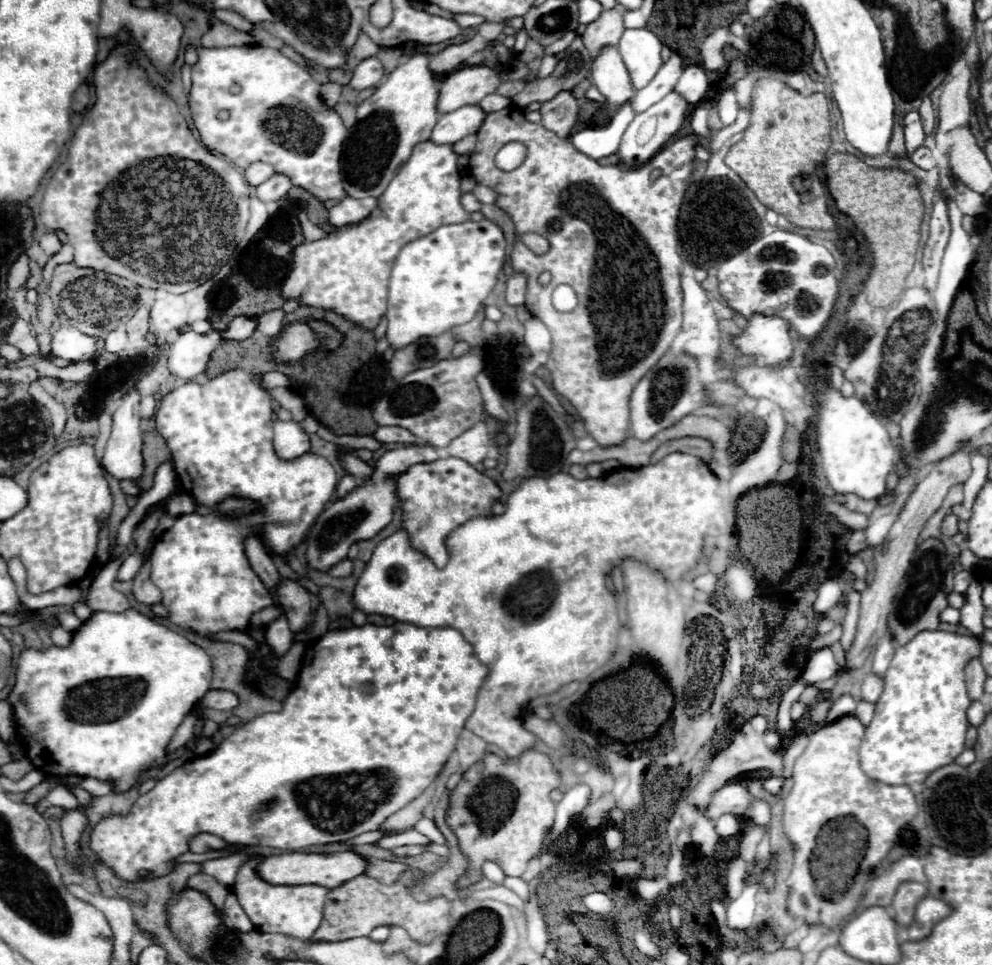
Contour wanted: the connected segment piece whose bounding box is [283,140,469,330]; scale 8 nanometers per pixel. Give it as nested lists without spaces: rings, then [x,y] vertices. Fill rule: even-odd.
[[[431,140],[419,142],[413,148],[411,158],[403,168],[397,172],[397,176],[391,180],[387,190],[379,196],[377,208],[359,224],[347,224],[331,232],[327,238],[317,242],[305,242],[295,248],[293,252],[293,266],[291,272],[283,284],[283,296],[285,298],[299,298],[307,306],[317,306],[325,310],[335,310],[337,314],[345,316],[347,320],[357,322],[365,330],[373,330],[379,324],[379,318],[387,310],[387,288],[389,288],[389,276],[391,266],[399,250],[421,236],[427,236],[435,228],[443,224],[457,224],[465,222],[469,214],[463,210],[459,198],[459,170],[457,170],[457,152],[451,144],[431,144]]]

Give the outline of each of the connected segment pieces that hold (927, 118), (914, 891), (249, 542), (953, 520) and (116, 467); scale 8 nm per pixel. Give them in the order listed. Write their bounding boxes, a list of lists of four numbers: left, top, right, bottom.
[[919,98,935,134],[891,882,927,926],[245,536,281,592],[941,514,959,538],[101,392,143,480]]

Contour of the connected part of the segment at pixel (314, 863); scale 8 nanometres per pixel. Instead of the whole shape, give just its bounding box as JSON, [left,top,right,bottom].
[259,850,369,888]

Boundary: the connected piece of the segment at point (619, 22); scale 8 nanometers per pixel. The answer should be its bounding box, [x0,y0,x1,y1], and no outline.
[583,8,623,60]

